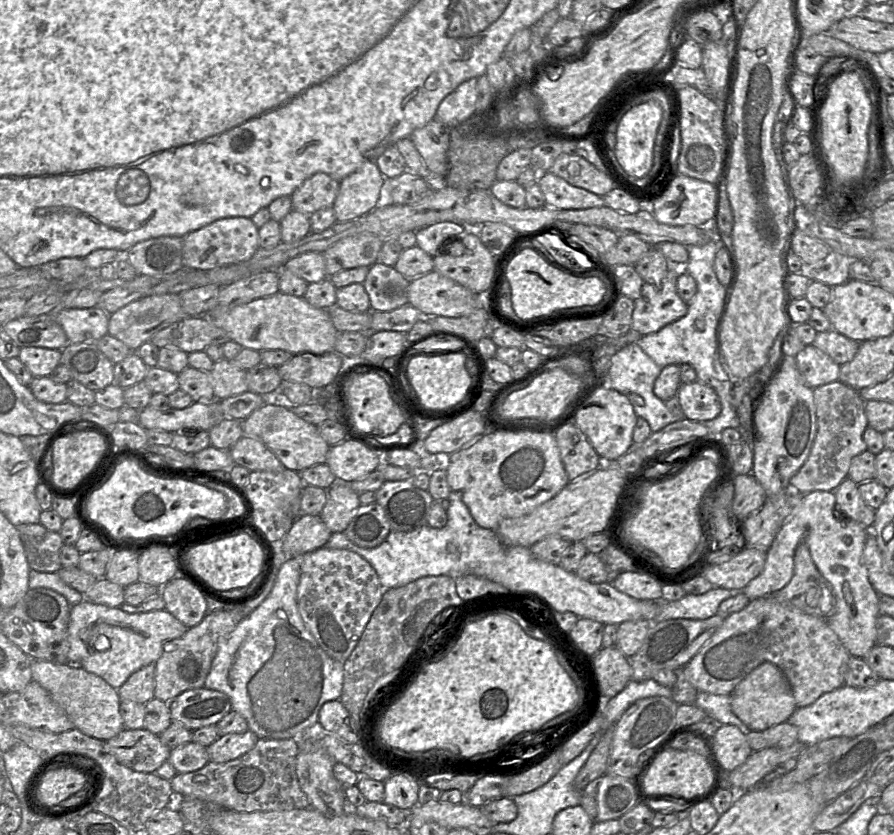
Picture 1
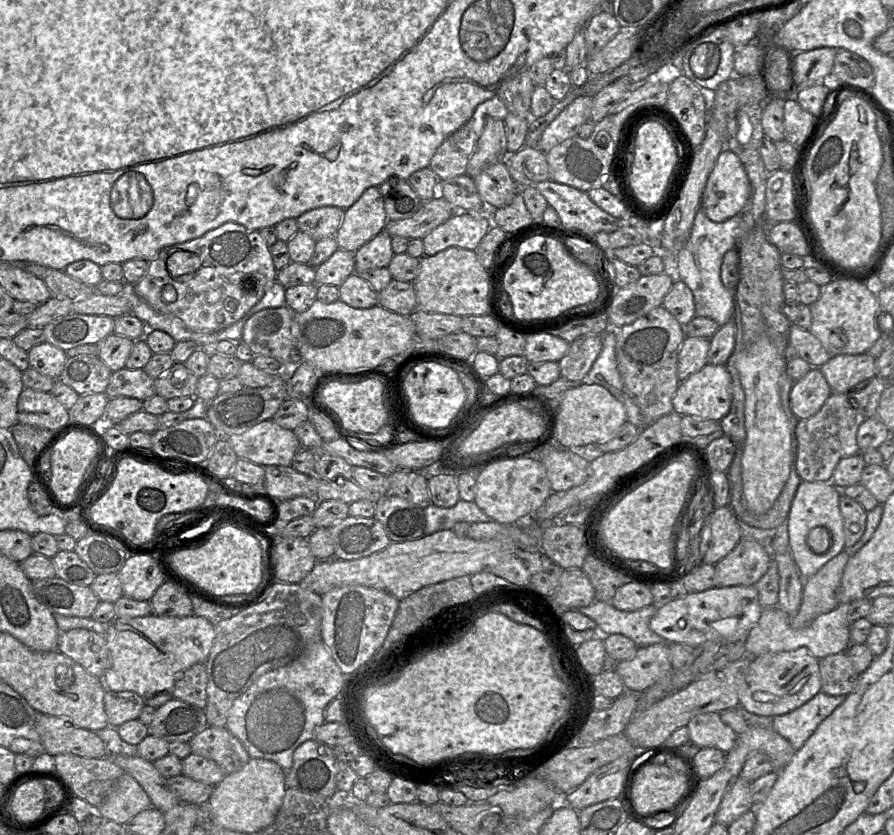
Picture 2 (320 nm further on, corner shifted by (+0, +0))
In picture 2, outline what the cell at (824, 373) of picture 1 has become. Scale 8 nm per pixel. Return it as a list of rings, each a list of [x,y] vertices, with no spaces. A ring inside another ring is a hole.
[[[819,368],[794,382],[790,392],[790,409],[798,420],[814,416],[832,394],[831,388]]]

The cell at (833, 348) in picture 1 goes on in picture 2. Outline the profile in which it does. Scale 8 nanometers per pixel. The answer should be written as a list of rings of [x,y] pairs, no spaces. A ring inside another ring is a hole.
[[[792,324],[789,332],[789,345],[798,352],[798,357],[813,368],[820,368],[831,359],[821,342],[810,332]]]

